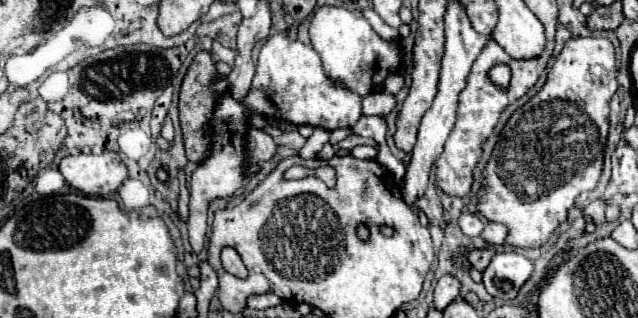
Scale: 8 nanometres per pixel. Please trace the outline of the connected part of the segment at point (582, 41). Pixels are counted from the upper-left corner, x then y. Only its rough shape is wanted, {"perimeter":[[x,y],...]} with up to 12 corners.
{"perimeter":[[569,38],[509,118],[479,214],[545,244],[597,186],[615,46]]}

